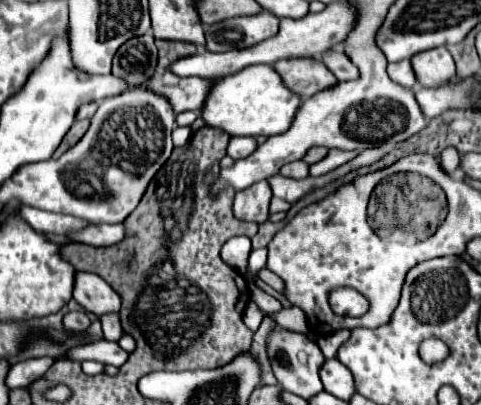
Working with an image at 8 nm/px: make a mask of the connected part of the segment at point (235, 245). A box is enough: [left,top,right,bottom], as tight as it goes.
[222,236,250,274]

